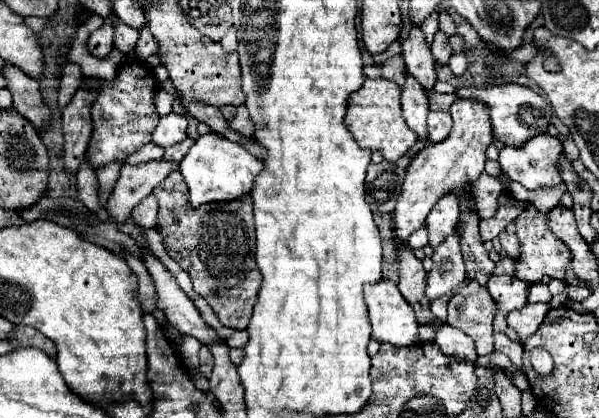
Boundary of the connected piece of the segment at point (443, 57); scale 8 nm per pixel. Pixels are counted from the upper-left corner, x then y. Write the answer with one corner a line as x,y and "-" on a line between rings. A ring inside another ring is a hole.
443,31
435,33
435,39
431,43
431,53
439,63
447,63
451,57
451,45
449,45
449,37

